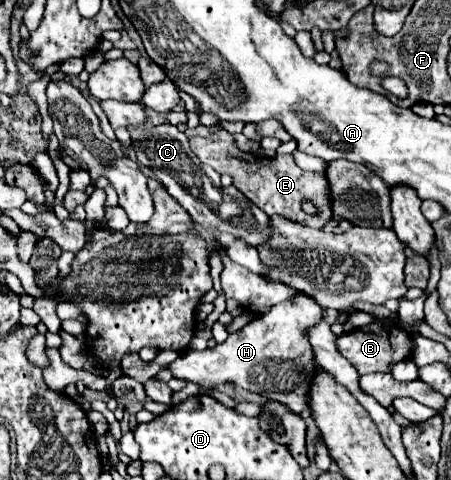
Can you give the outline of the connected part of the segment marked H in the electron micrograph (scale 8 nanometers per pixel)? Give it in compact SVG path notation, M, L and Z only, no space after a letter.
M295 292L291 300L257 316L241 330L229 334L229 338L215 348L201 352L187 350L179 354L179 358L169 364L169 370L175 378L185 378L197 386L219 386L233 382L249 392L279 400L299 414L309 408L311 378L319 368L307 330L323 320L323 312L325 310L311 296Z

